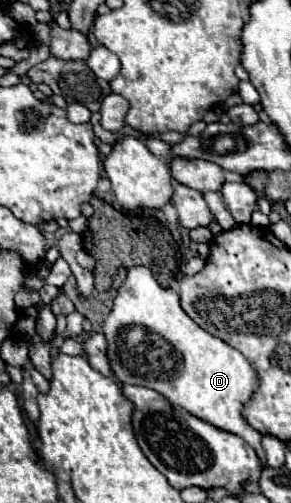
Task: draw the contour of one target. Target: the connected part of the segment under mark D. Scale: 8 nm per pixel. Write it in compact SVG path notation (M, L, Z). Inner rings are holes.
M148 267L128 269L126 279L122 281L116 293L114 305L102 323L102 333L108 343L108 361L110 361L114 379L118 383L150 387L160 395L164 395L170 401L170 405L174 407L180 405L188 413L212 423L214 427L240 435L256 451L262 466L266 467L266 458L261 444L263 436L252 427L246 427L246 421L240 413L242 405L250 399L252 391L256 389L256 383L258 383L256 371L252 371L250 363L244 359L244 355L240 355L240 351L228 347L222 339L216 339L208 335L204 329L200 329L182 311L178 303L178 293L172 293L170 289L160 287Z

